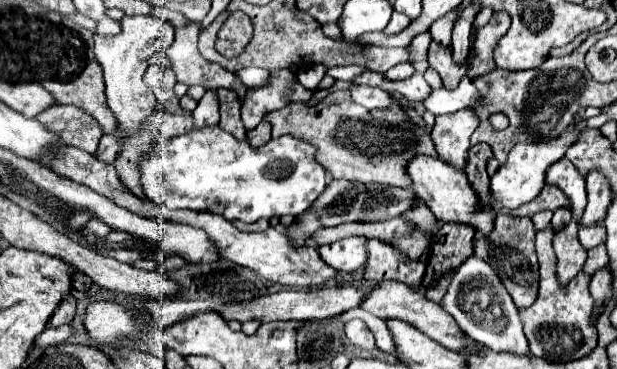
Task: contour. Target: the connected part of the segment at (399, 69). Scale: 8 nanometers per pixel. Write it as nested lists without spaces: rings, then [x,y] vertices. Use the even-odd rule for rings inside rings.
[[[403,63],[392,67],[384,75],[391,81],[401,81],[410,78],[414,74],[414,68],[409,63]]]

